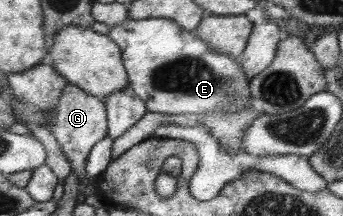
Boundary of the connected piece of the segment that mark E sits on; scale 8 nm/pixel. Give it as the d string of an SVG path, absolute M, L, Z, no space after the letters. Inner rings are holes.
M127 18L121 25L111 26L108 36L121 48L121 57L131 89L144 101L149 112L168 114L223 113L235 115L252 105L249 76L243 72L239 61L229 54L213 50L195 31L187 30L175 20L165 18Z

